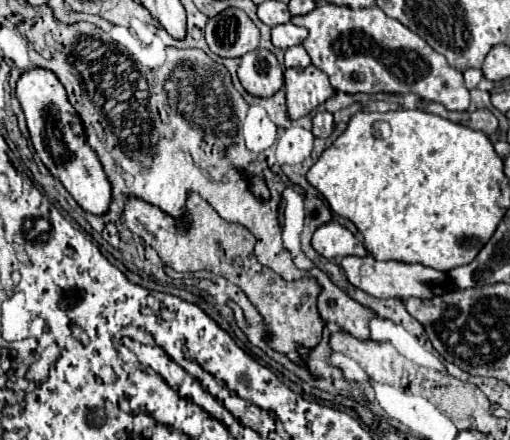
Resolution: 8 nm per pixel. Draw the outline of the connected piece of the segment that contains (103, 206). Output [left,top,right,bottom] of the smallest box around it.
[16,69,110,215]

